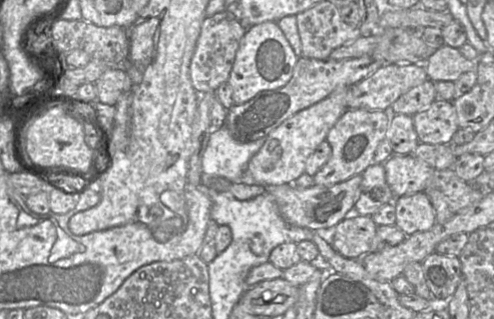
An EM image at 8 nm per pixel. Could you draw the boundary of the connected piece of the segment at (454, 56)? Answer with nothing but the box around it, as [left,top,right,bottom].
[424,45,476,82]

